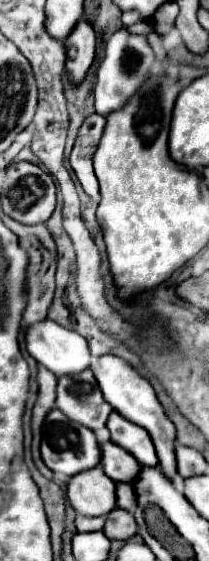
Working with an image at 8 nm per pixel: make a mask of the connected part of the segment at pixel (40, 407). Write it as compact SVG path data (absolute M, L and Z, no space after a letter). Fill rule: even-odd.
M38 365L38 397L32 409L32 419L34 421L44 421L46 413L52 409L54 399L56 399L56 375L48 371L44 365Z

